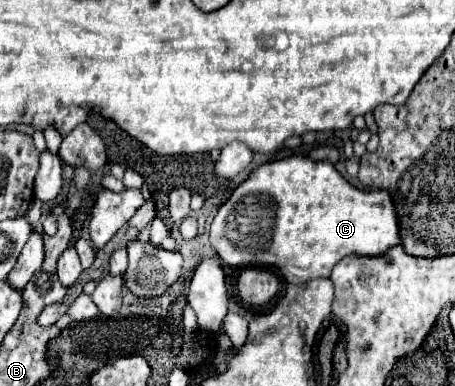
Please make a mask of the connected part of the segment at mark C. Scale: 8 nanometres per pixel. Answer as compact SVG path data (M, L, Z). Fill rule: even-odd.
M292 155L286 159L270 161L260 165L250 173L250 177L240 183L232 197L218 209L210 225L210 241L218 257L230 267L244 265L272 265L278 267L286 283L302 285L310 279L328 277L332 267L348 257L380 257L390 247L400 245L398 215L390 191L360 191L350 185L328 161L312 161L310 157Z

